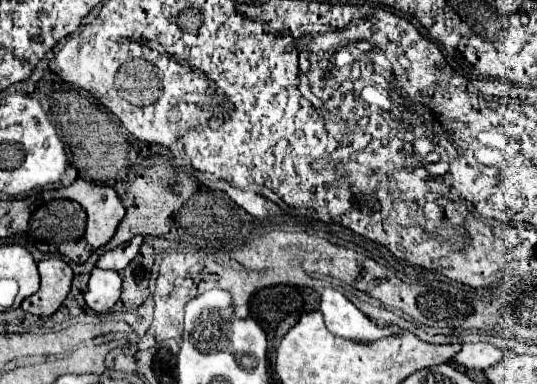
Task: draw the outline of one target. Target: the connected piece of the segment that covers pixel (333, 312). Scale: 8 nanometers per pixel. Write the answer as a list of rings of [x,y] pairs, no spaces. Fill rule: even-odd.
[[[324,288],[320,310],[324,314],[326,328],[342,338],[370,342],[382,336],[396,336],[402,332],[400,326],[386,326],[380,328],[372,324],[364,312],[360,312],[344,294],[334,288]]]

